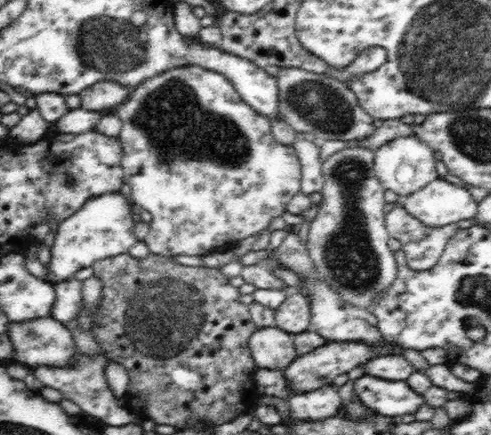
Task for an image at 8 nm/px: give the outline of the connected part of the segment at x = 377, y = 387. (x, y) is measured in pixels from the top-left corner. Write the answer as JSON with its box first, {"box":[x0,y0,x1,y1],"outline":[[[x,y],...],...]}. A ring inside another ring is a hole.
{"box":[351,374,424,418],"outline":[[[364,374],[351,385],[363,405],[389,418],[414,415],[424,403],[422,395],[413,391],[406,381],[387,381]]]}

